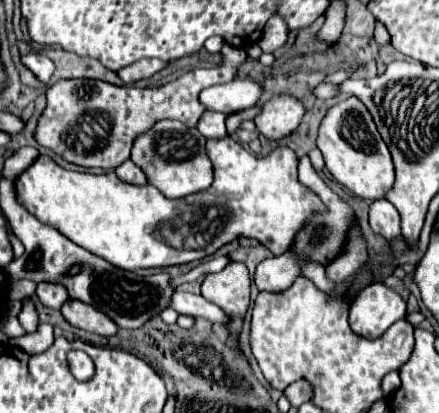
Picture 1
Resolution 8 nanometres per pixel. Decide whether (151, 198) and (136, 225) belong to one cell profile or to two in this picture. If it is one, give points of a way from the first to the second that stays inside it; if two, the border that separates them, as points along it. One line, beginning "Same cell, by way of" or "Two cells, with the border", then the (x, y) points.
Same cell, by way of (147, 212)

